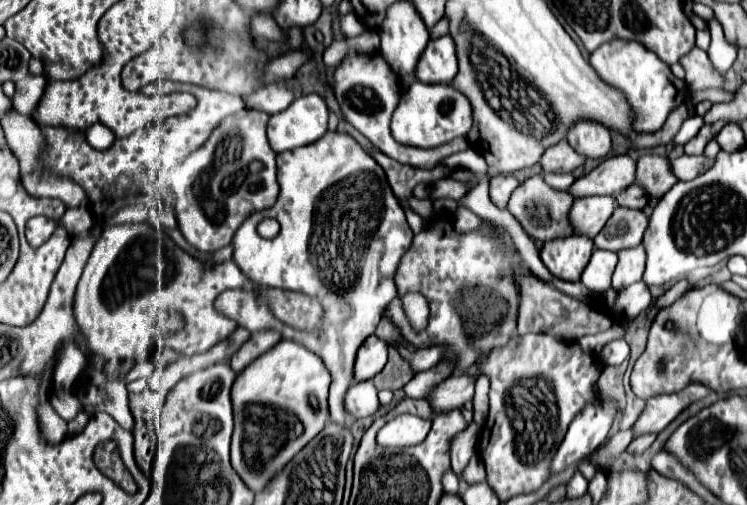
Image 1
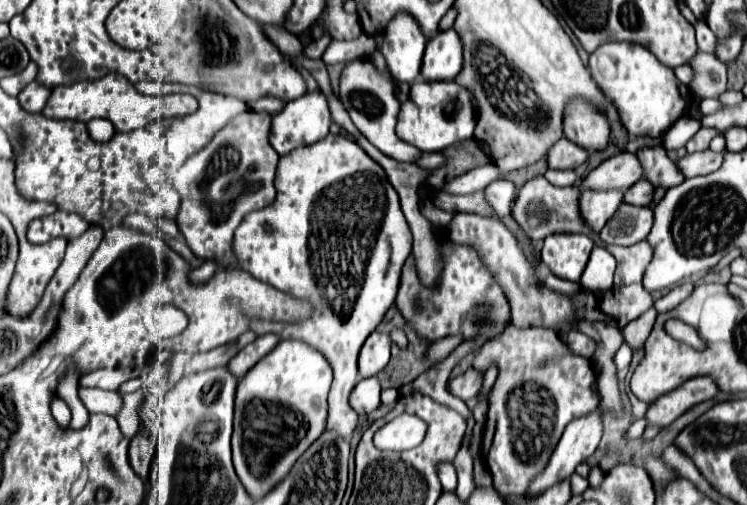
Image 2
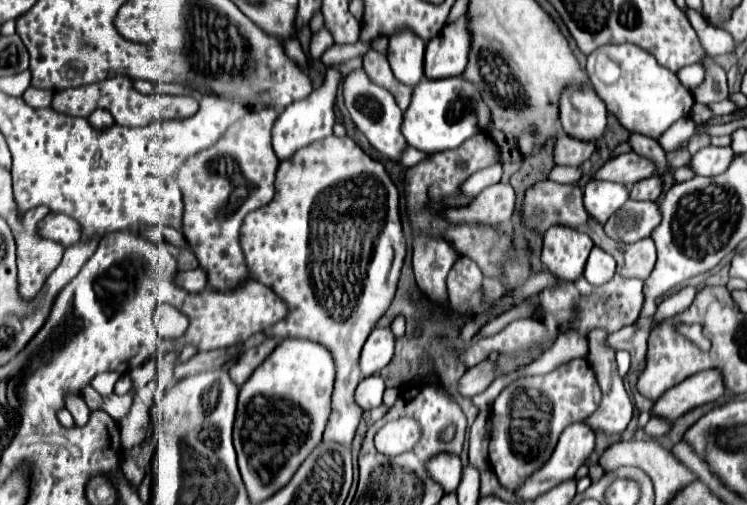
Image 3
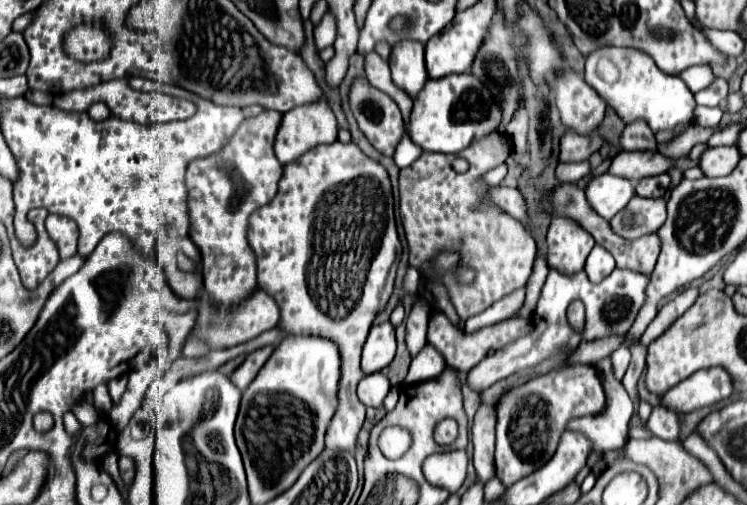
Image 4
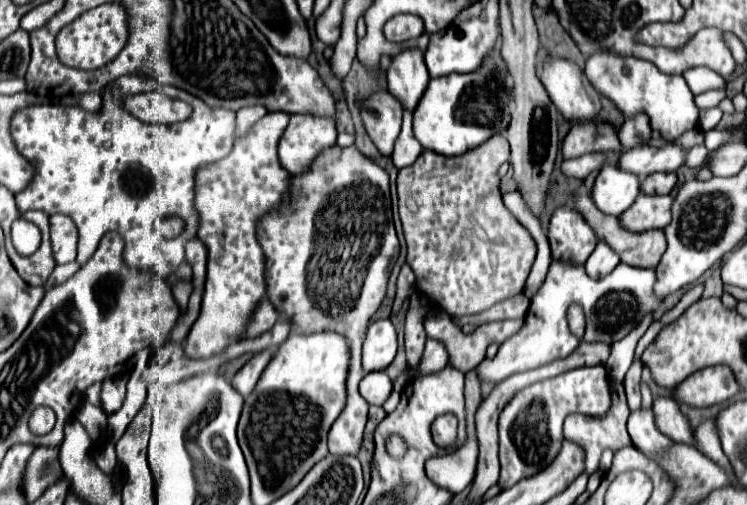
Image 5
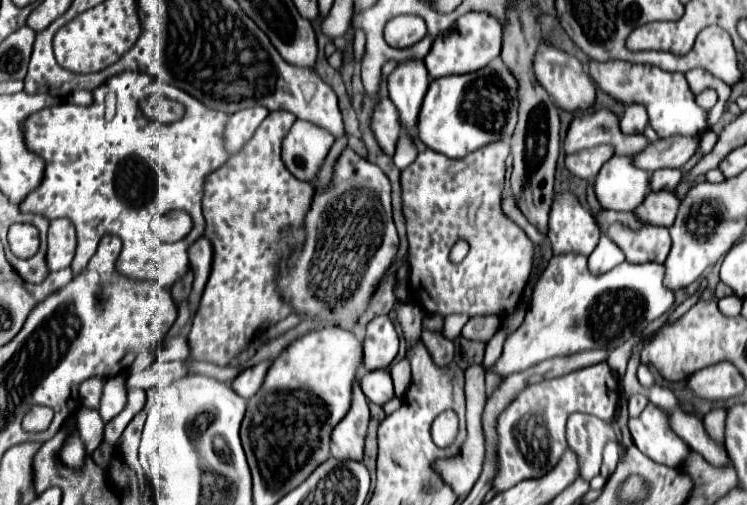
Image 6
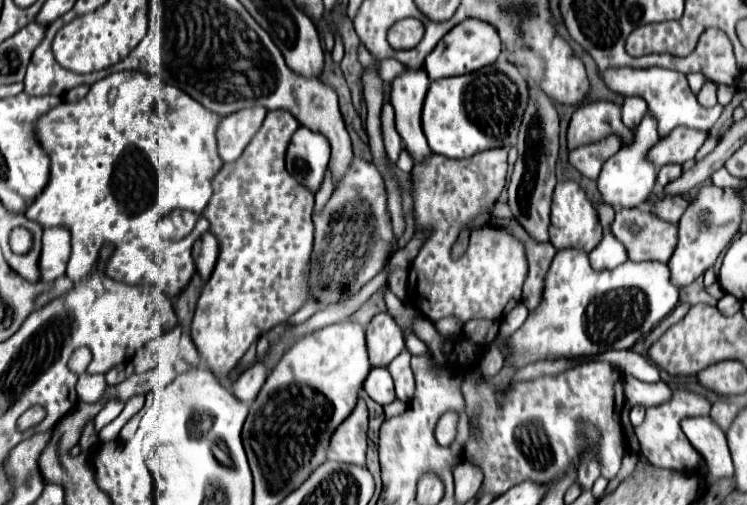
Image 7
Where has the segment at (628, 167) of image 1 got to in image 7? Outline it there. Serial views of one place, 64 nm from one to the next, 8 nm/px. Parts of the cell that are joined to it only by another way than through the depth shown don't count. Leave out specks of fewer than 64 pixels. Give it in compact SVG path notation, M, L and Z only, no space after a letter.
M676 128L670 132L670 136L658 140L648 150L646 158L656 168L662 168L666 164L684 164L686 160L692 160L696 156L706 136L708 136L706 132L696 132L690 128Z

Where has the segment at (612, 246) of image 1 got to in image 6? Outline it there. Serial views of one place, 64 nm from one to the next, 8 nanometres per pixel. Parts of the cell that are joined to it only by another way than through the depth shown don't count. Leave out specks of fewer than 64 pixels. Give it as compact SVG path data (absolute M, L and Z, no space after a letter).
M650 192L642 200L642 204L634 210L634 216L644 224L668 228L676 218L678 206L680 206L680 200L674 196L674 192Z

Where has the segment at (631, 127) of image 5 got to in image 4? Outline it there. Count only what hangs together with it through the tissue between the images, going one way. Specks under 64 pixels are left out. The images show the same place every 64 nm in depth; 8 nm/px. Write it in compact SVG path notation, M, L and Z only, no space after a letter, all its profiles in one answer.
M634 122L628 124L622 138L620 138L620 146L624 150L648 150L648 152L658 152L658 144L656 138L652 134L652 130L644 124L644 122Z

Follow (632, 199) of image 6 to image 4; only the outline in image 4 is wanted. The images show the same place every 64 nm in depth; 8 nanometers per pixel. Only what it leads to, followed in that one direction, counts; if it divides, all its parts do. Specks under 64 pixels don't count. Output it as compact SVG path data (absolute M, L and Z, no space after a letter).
M608 172L594 176L586 188L586 200L592 210L600 212L602 218L610 220L616 212L620 212L628 200L634 196L634 182L624 180L620 176L612 176Z

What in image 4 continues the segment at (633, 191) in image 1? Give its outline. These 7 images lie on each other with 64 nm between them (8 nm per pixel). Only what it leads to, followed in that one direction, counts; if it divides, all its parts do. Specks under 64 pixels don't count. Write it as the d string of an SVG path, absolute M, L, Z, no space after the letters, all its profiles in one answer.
M658 174L658 176L652 176L652 178L644 178L636 184L636 194L642 196L642 198L662 198L668 184L670 184L668 174Z

